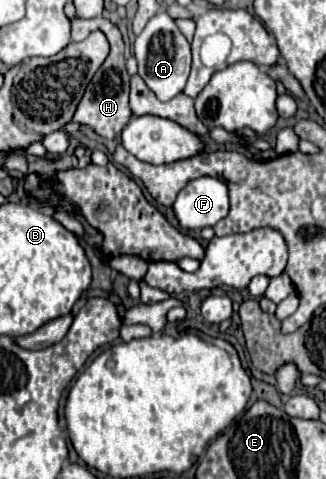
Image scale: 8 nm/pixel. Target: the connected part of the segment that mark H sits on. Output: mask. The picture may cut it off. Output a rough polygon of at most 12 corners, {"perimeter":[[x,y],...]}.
{"perimeter":[[105,17],[71,21],[73,41],[105,33],[109,57],[73,121],[113,139],[131,119],[125,43]]}

